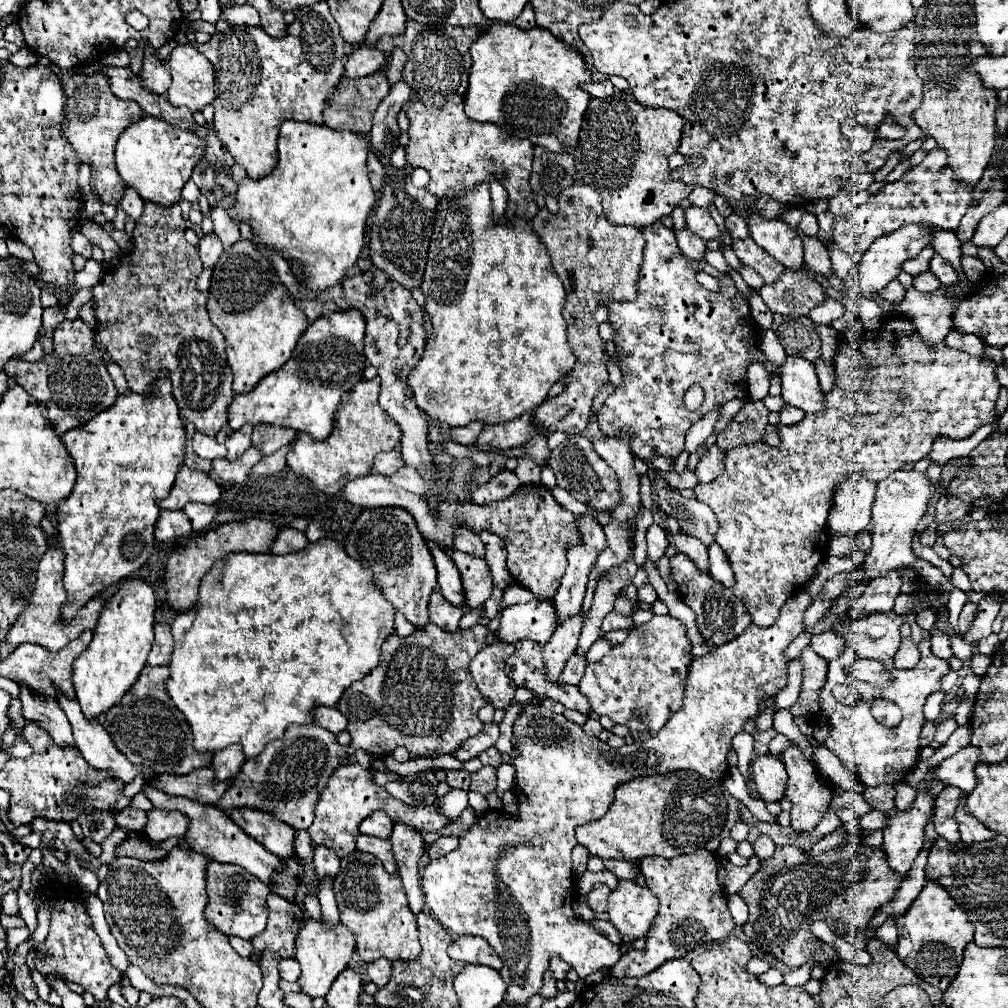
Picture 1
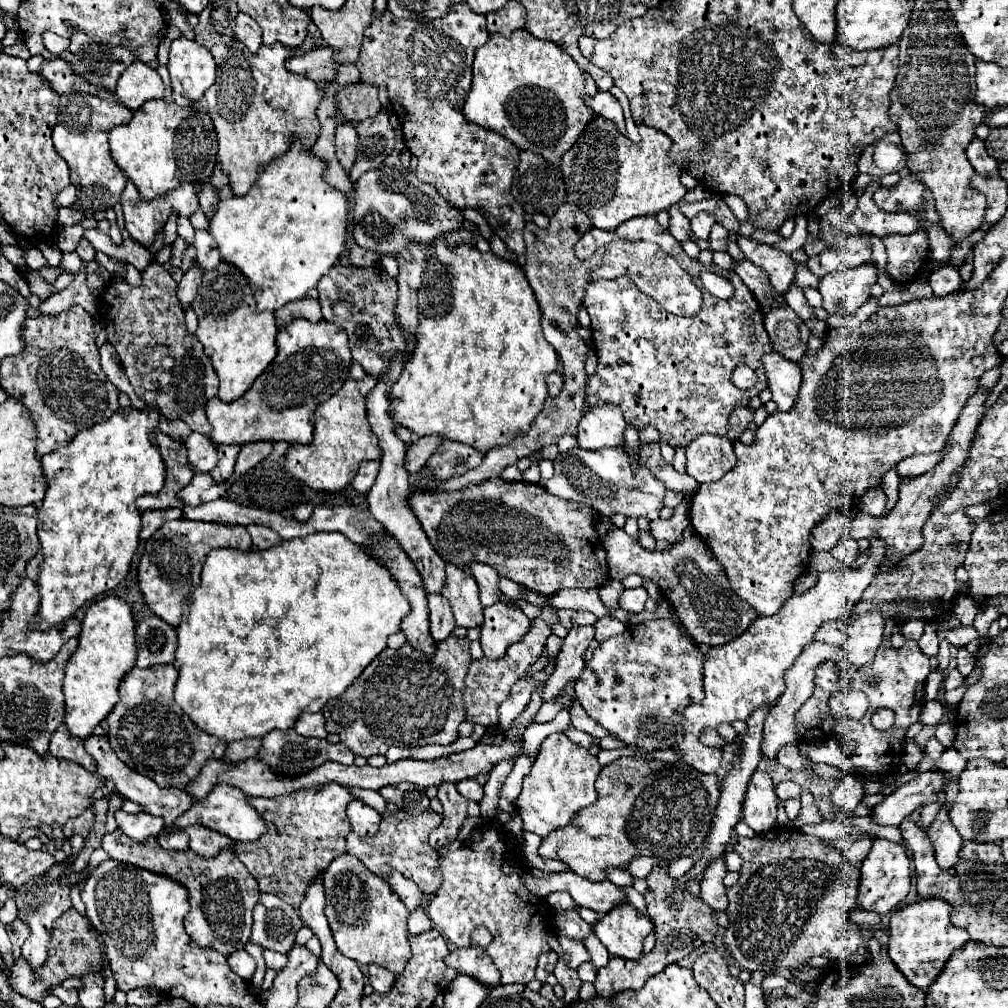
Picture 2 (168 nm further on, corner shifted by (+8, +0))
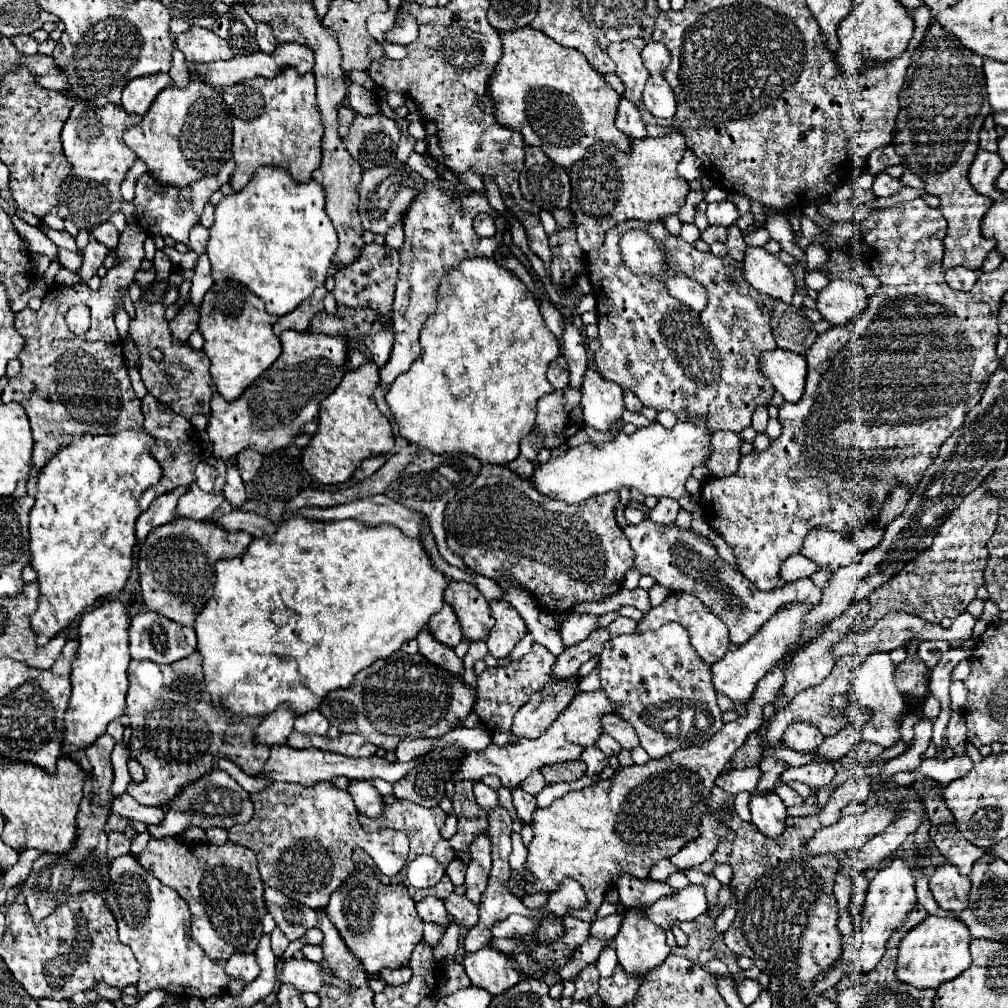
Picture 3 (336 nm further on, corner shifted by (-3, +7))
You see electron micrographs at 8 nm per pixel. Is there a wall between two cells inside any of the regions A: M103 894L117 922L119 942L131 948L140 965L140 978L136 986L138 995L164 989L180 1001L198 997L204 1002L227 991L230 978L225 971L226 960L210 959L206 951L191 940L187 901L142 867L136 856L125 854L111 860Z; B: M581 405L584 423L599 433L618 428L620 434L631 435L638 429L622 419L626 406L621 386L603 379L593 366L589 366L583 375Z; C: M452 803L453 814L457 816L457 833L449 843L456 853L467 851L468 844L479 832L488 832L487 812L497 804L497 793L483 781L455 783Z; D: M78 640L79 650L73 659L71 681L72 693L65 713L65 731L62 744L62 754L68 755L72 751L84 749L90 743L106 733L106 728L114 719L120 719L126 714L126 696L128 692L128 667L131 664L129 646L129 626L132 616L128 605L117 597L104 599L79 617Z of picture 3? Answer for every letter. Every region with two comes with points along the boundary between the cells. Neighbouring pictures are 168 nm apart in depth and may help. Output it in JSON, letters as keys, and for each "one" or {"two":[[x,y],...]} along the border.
{"A":"one","B":"one","C":{"two":[[473,782],[472,792],[475,801],[486,812]]},"D":"one"}

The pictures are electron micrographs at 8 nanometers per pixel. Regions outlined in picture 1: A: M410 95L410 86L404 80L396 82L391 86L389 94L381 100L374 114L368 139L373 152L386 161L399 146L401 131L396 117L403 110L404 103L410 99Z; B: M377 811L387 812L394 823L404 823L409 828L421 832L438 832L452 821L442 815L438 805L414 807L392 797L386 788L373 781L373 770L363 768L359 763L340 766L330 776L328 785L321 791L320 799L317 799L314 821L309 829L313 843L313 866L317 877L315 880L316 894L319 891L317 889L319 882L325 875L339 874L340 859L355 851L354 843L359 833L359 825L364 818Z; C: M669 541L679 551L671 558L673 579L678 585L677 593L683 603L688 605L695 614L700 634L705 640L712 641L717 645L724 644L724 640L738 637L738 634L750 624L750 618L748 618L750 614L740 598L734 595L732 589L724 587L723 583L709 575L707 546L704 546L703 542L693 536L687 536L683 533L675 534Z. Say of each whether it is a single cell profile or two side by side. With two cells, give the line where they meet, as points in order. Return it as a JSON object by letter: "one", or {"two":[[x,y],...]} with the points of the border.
{"A":"one","B":{"two":[[313,845],[326,845],[340,858]]},"C":{"two":[[679,552],[683,553],[702,571],[708,573]]}}

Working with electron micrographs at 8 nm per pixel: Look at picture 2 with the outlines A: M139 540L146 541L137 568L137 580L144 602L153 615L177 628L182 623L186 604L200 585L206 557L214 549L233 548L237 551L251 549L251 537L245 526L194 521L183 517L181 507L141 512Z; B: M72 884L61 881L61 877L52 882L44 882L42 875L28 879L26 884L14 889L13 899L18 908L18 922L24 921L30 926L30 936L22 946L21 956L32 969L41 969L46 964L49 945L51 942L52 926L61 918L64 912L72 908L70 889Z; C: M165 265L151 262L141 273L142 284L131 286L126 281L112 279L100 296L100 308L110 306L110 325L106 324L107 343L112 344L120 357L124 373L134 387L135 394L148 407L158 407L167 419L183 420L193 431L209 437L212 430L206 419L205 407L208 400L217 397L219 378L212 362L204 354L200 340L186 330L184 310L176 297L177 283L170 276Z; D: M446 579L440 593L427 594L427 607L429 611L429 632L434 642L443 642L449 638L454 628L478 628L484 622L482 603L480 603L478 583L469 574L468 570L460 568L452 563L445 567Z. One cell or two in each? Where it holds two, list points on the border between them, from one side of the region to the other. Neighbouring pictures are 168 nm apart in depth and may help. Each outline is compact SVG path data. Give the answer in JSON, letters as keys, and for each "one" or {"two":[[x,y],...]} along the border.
{"A":{"two":[[182,517],[166,521],[146,541]]},"B":"one","C":"one","D":{"two":[[438,593],[448,602],[454,623],[457,626]]}}

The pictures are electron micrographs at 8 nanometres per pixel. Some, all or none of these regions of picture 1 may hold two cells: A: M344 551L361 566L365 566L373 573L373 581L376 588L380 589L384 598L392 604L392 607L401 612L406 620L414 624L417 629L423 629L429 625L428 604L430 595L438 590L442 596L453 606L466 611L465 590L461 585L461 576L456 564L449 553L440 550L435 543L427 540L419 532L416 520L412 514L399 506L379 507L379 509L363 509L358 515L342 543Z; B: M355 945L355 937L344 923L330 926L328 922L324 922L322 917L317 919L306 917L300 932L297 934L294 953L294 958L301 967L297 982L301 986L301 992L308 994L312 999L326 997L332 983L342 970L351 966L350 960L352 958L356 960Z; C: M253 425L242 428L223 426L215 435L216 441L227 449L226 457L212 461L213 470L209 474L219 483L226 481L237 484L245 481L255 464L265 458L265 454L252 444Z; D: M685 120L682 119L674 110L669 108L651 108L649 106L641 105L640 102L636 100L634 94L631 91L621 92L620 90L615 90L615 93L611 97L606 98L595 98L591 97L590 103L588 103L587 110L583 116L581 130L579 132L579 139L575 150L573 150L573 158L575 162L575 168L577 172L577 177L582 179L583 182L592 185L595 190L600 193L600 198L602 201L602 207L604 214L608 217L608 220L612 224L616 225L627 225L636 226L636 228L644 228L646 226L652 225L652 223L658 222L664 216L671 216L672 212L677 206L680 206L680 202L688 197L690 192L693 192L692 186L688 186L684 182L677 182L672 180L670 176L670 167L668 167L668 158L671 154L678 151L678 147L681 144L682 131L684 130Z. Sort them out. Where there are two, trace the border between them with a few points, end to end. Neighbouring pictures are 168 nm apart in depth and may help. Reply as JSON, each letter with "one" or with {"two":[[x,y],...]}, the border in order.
{"A":{"two":[[429,541],[427,545],[432,561],[435,564],[436,586],[438,589]]},"B":"one","C":{"two":[[252,445],[237,457],[231,459],[224,457]]},"D":"one"}

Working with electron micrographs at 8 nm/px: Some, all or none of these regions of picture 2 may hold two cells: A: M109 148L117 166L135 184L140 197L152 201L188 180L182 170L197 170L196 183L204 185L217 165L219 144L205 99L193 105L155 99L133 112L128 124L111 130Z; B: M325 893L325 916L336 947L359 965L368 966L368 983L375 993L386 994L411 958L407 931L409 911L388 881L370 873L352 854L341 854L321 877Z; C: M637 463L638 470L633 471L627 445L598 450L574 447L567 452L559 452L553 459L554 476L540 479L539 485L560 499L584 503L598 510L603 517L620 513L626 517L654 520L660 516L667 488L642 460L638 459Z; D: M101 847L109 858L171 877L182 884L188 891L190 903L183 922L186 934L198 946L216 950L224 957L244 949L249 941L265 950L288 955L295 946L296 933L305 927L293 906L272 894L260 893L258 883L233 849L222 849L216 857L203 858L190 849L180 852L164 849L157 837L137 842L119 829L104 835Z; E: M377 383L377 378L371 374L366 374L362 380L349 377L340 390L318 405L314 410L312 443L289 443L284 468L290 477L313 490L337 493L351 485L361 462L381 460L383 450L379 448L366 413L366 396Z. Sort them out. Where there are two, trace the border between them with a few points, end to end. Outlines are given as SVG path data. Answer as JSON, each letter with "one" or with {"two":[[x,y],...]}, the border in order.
{"A":"one","B":{"two":[[368,966],[371,963],[377,963],[397,974]]},"C":"one","D":{"two":[[261,893],[252,910],[250,940]]},"E":"one"}

